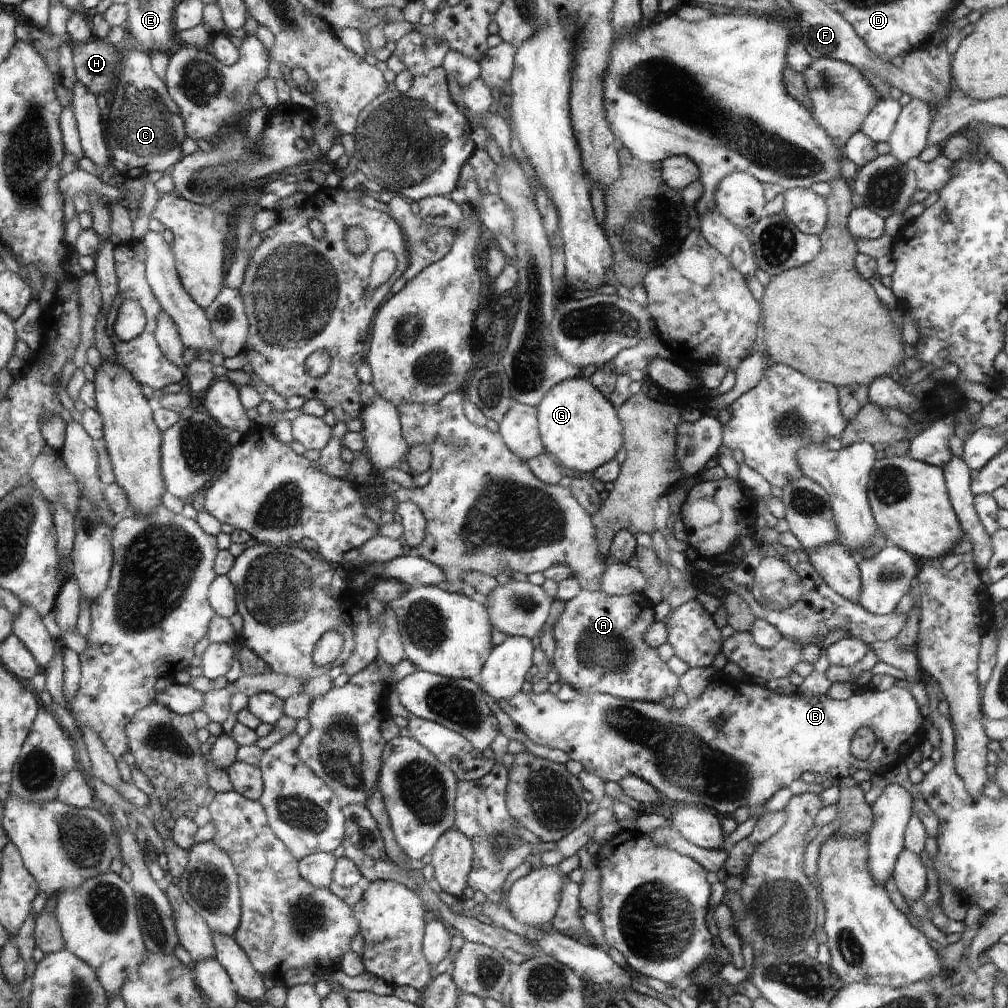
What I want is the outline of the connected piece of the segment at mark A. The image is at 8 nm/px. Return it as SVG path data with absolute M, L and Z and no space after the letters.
M580 589L578 596L571 598L565 603L565 608L562 613L560 613L557 621L553 626L554 630L554 640L555 640L555 652L553 658L553 668L557 670L560 676L560 684L568 684L575 688L577 691L585 692L586 694L607 694L614 696L614 698L621 698L623 700L636 700L644 702L660 702L664 700L667 696L674 696L678 692L678 678L668 670L668 666L664 664L663 659L660 658L658 650L654 647L650 647L646 640L646 632L654 624L654 608L652 608L652 602L642 596L642 593L634 593L629 595L610 595L603 591L592 592L584 589Z

